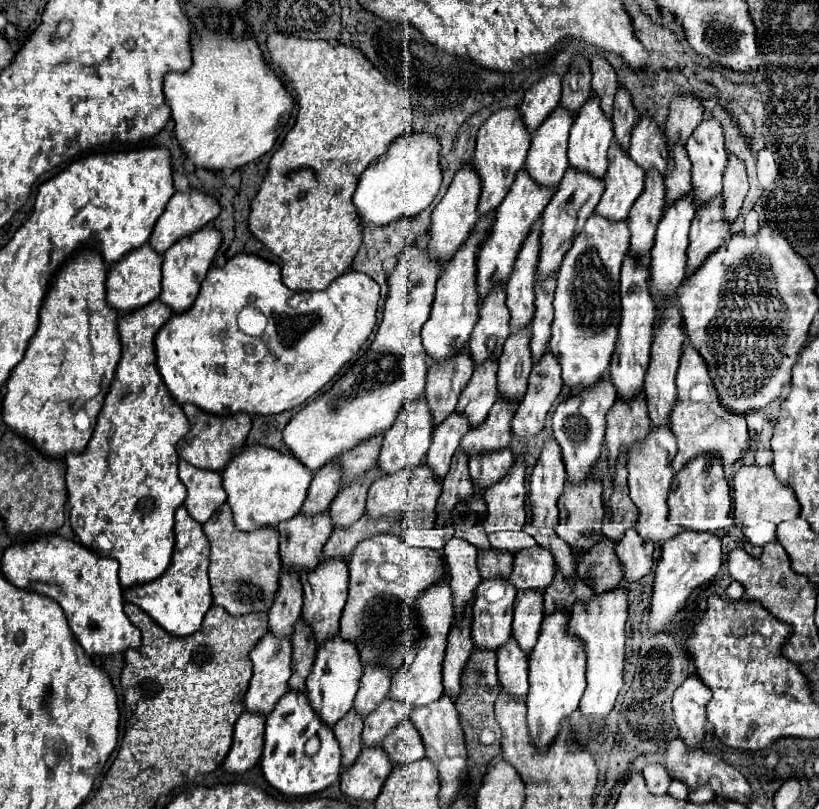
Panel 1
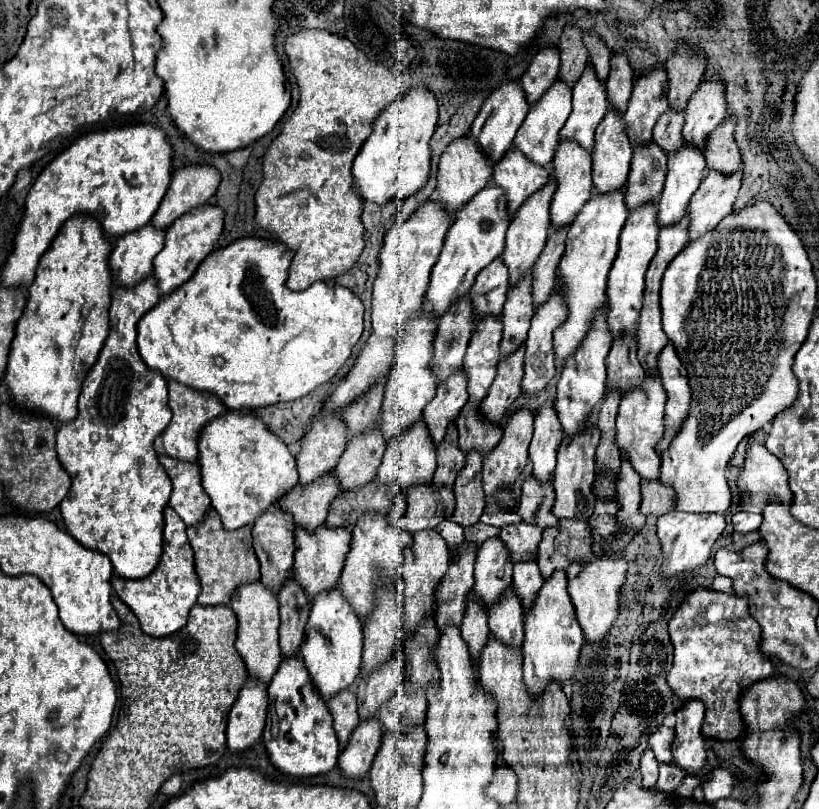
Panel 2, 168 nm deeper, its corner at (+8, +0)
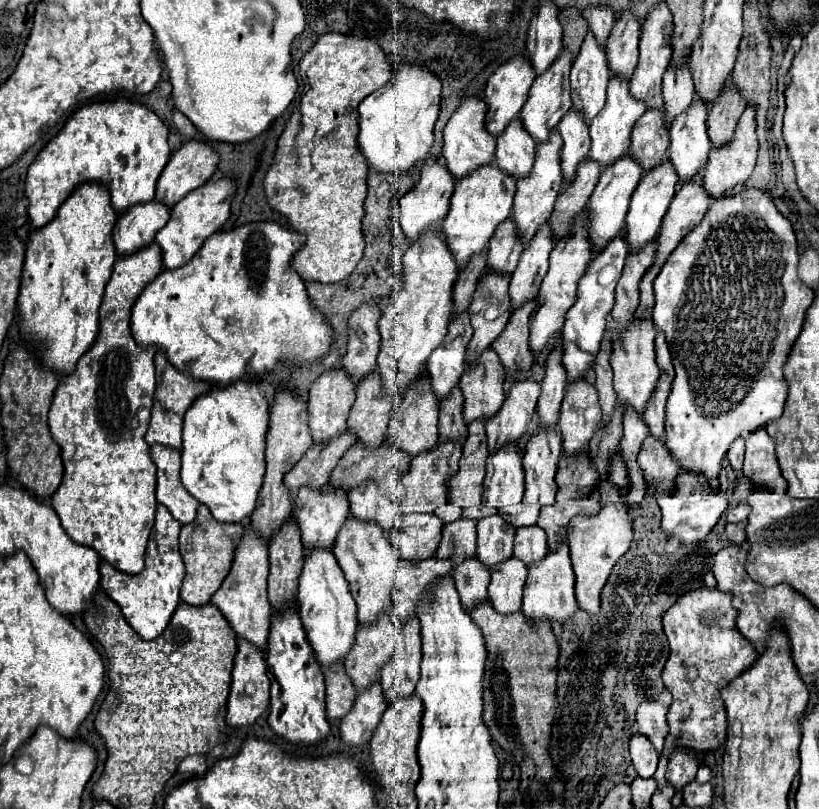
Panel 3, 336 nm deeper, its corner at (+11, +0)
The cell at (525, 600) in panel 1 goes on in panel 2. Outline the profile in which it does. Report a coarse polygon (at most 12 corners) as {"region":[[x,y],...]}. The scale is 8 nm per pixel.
{"region":[[537,560],[515,562],[513,588],[531,608],[543,576]]}

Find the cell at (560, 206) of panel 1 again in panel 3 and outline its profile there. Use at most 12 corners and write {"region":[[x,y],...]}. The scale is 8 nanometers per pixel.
{"region":[[570,110],[556,130],[564,182],[576,178],[590,150],[588,124]]}

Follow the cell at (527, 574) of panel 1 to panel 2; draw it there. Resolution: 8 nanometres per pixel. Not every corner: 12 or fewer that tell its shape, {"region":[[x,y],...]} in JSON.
{"region":[[537,524],[503,526],[499,536],[513,562],[533,558],[543,530]]}

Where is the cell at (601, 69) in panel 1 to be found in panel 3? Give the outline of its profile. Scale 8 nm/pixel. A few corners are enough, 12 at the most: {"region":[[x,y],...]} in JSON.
{"region":[[588,6],[584,14],[600,48],[616,22],[612,10]]}

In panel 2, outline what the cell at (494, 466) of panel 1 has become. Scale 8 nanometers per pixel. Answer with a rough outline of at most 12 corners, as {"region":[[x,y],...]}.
{"region":[[465,404],[455,420],[459,448],[485,456],[501,440],[499,424],[483,424],[479,404]]}

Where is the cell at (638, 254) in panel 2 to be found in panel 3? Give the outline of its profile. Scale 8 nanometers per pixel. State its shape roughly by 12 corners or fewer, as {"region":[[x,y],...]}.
{"region":[[676,172],[642,176],[626,214],[630,252],[648,246],[676,194]]}

